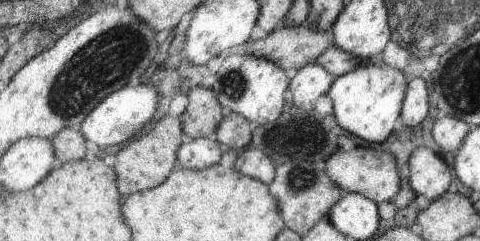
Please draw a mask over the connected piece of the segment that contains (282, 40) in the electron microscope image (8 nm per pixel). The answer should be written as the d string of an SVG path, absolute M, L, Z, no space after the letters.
M281 25L267 37L254 40L245 53L268 58L292 74L315 62L333 44L334 36L311 25Z

